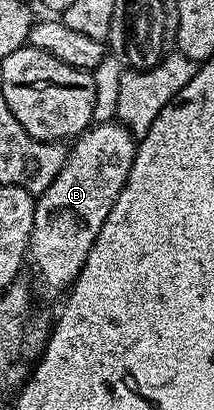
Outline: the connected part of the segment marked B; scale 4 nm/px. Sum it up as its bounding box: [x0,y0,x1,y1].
[28,121,136,292]

